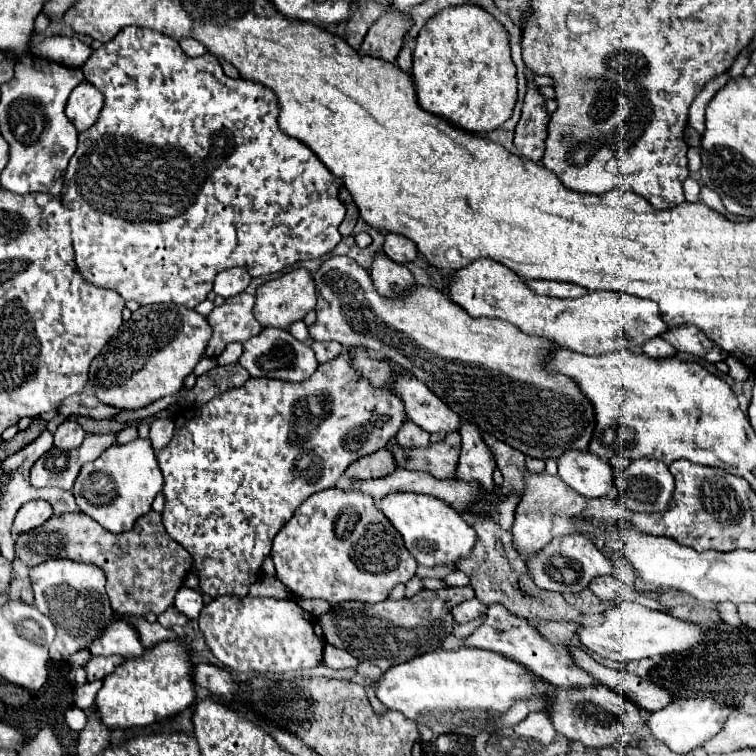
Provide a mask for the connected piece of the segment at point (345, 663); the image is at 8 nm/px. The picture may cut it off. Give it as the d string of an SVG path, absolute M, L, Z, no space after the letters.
M326 645L324 647L324 665L332 667L332 669L358 669L360 661L354 659L350 653L342 651L342 649L336 649L332 645Z

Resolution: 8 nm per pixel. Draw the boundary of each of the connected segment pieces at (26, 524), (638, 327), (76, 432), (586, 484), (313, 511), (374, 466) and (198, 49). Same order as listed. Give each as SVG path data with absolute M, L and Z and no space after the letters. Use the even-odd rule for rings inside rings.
M34 499L26 505L20 507L16 519L14 519L14 529L12 529L12 535L18 535L22 531L30 531L32 527L38 527L42 525L46 519L52 517L52 507L50 503L46 503L44 499Z
M478 259L452 273L448 283L448 297L464 307L470 317L498 317L510 321L526 335L538 335L560 347L602 355L618 349L638 349L648 339L666 331L666 323L660 317L658 305L614 291L586 293L578 299L556 299L532 293L530 287L508 267L492 259Z
M64 421L54 433L54 445L62 451L76 449L86 437L86 431L76 421Z
M566 451L558 459L558 476L584 497L604 497L614 485L610 463L590 451Z
M324 489L310 495L292 515L292 519L278 531L272 545L272 559L276 565L278 579L304 599L324 599L330 605L348 599L362 603L380 603L398 585L406 583L416 575L416 559L406 551L400 533L394 525L380 513L370 495L350 489Z
M380 449L372 455L366 455L354 463L350 463L350 467L344 471L344 477L348 481L354 479L378 479L378 477L386 477L390 473L394 473L396 463L390 455L388 449Z
M184 38L179 41L183 51L190 57L197 57L208 52L206 47L193 38Z

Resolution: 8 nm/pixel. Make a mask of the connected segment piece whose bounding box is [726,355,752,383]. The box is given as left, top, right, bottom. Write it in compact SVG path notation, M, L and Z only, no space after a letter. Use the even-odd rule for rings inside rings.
M732 355L726 359L726 365L730 367L730 377L736 379L736 381L742 381L742 383L744 383L744 381L748 381L750 375L752 375L752 371L750 371L748 367L744 367L744 365L742 365L736 357L732 357Z

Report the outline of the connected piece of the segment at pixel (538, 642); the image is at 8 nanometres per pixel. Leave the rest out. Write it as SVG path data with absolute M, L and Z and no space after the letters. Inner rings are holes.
M494 603L488 607L484 621L476 627L476 631L472 635L466 637L464 645L468 647L480 647L480 649L490 649L490 651L498 651L506 657L512 657L516 661L520 661L522 665L526 663L528 669L532 669L536 675L548 679L552 685L560 685L564 689L584 689L584 687L596 687L602 685L598 679L594 679L588 671L580 669L570 651L568 649L558 649L556 645L552 645L550 641L546 641L540 631L530 625L526 619L516 617L514 613L510 613L506 607Z

